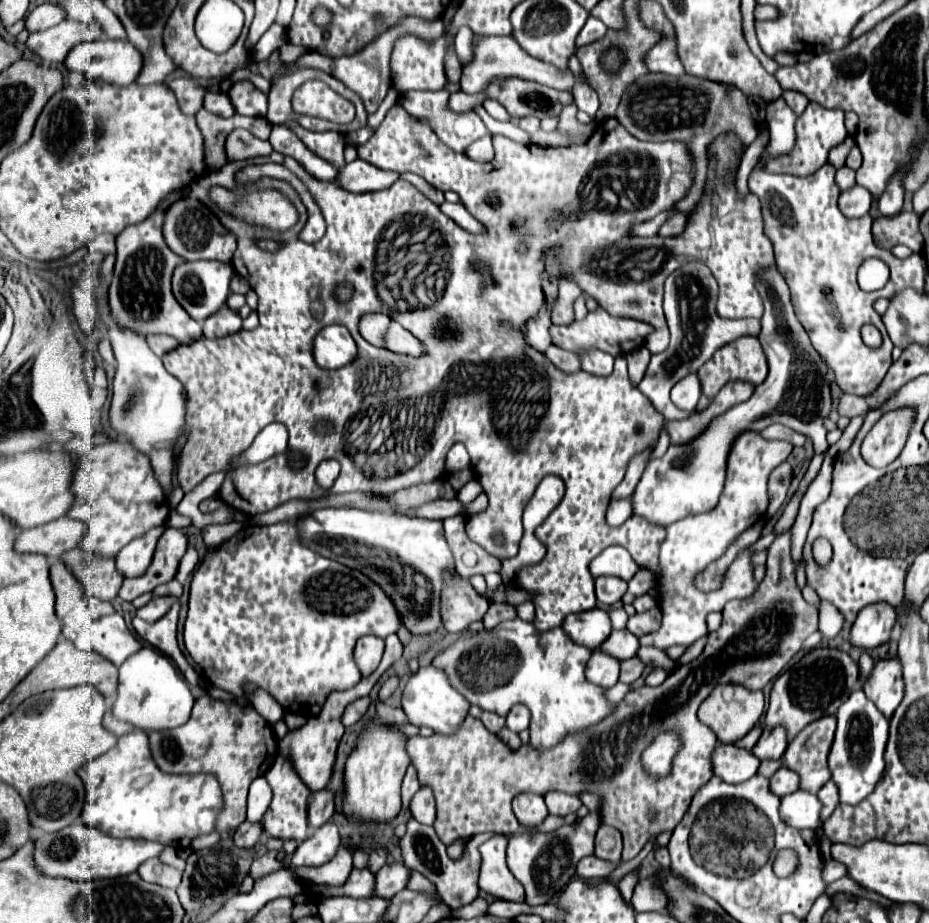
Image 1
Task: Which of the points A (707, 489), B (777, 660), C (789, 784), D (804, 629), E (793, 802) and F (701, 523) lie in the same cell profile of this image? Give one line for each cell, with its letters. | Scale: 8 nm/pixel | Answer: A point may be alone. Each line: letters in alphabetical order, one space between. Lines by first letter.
A
B D
C
E
F

